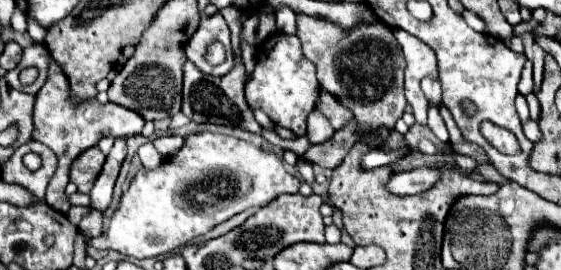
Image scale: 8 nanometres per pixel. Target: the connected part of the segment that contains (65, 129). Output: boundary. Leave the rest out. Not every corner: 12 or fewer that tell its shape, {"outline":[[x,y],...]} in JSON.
{"outline":[[50,60],[36,94],[32,140],[58,158],[46,202],[70,210],[70,164],[104,136],[140,134],[144,118],[120,104],[70,102]]}

